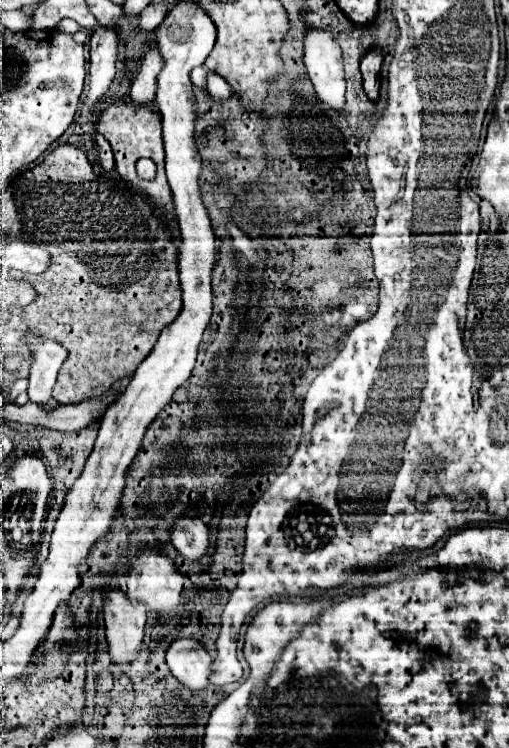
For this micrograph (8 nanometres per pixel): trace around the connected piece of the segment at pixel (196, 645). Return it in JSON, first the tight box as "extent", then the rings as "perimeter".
{"extent":[167,639,211,691],"perimeter":[[[175,639],[167,649],[167,665],[175,679],[193,691],[209,685],[211,657],[197,639]]]}

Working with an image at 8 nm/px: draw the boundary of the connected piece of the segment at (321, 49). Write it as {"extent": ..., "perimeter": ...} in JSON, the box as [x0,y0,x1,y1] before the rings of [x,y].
{"extent":[303,27,345,109],"perimeter":[[[309,27],[305,33],[303,61],[317,97],[333,109],[345,105],[345,77],[343,57],[335,35],[325,27]]]}

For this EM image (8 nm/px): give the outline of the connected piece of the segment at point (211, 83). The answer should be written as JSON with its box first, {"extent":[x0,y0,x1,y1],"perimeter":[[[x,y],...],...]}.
{"extent":[207,71,231,103],"perimeter":[[[207,71],[207,91],[209,91],[209,93],[213,95],[213,99],[219,101],[219,103],[223,103],[225,99],[229,99],[229,95],[231,95],[229,83],[227,83],[221,75],[217,75],[217,73],[213,73],[213,71]]]}

